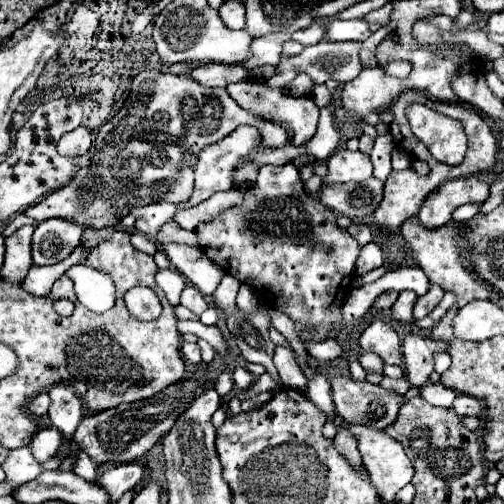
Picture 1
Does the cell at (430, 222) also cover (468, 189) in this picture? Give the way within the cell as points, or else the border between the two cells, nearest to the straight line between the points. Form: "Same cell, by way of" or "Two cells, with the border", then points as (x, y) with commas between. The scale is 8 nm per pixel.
Same cell, by way of (444, 199)

